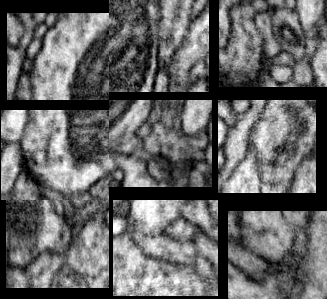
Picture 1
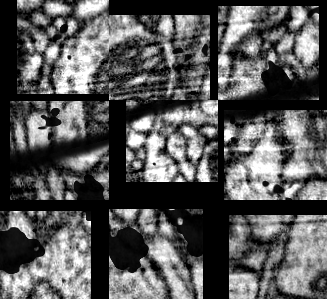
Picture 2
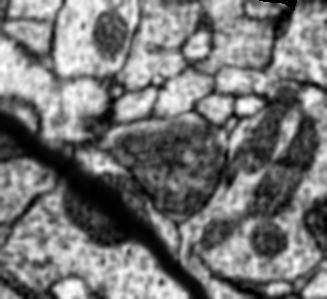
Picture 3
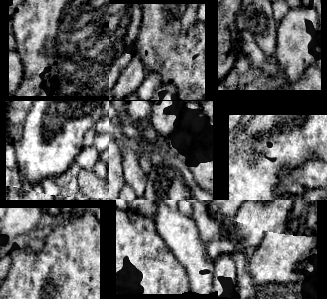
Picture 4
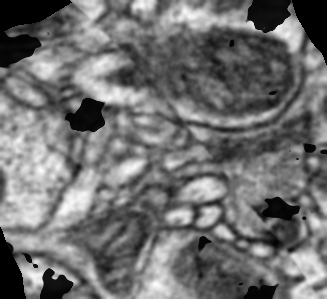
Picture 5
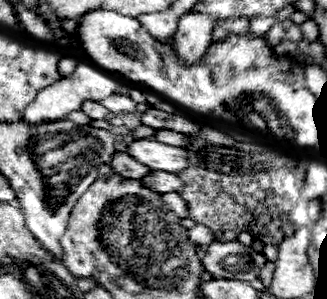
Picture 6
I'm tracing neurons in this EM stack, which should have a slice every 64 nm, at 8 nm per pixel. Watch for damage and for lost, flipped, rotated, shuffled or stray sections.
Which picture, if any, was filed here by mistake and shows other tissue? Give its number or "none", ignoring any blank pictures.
3

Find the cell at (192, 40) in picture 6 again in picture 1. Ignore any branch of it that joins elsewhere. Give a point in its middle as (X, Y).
(9, 128)

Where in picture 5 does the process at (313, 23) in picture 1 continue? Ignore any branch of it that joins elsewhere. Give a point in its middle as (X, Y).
(319, 227)

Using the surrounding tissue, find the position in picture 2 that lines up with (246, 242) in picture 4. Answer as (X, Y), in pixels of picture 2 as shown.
(265, 259)

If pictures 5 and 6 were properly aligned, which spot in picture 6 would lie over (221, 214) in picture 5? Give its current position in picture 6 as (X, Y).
(177, 185)

